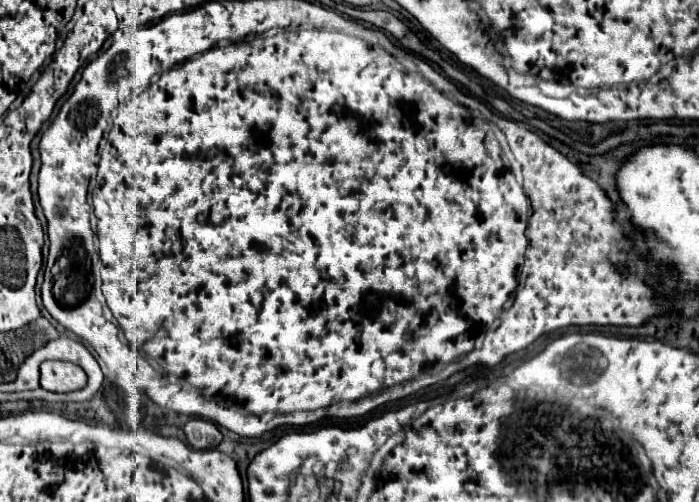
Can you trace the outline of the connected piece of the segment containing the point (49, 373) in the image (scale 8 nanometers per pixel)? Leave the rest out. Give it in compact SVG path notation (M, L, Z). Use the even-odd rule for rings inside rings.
M44 361L40 365L40 385L46 391L68 393L86 385L84 369L68 361Z

